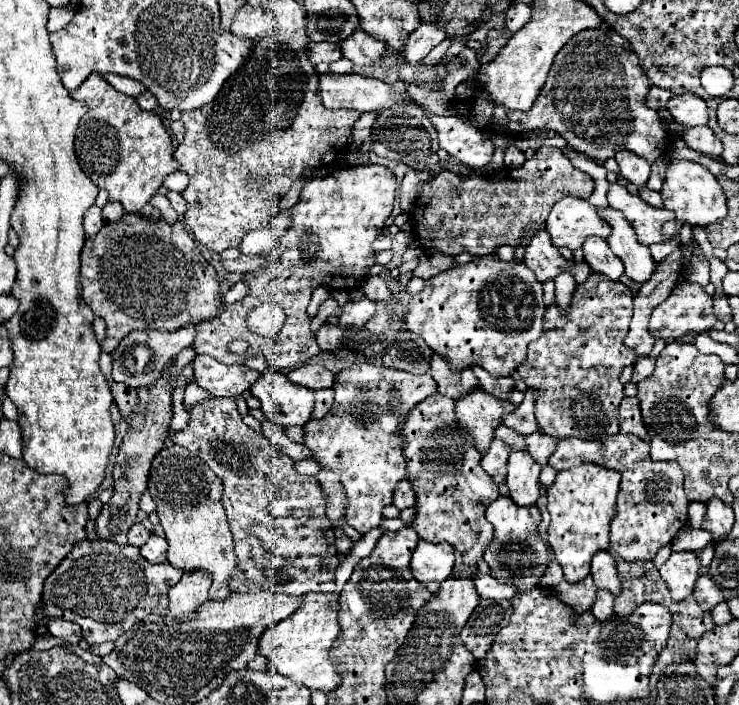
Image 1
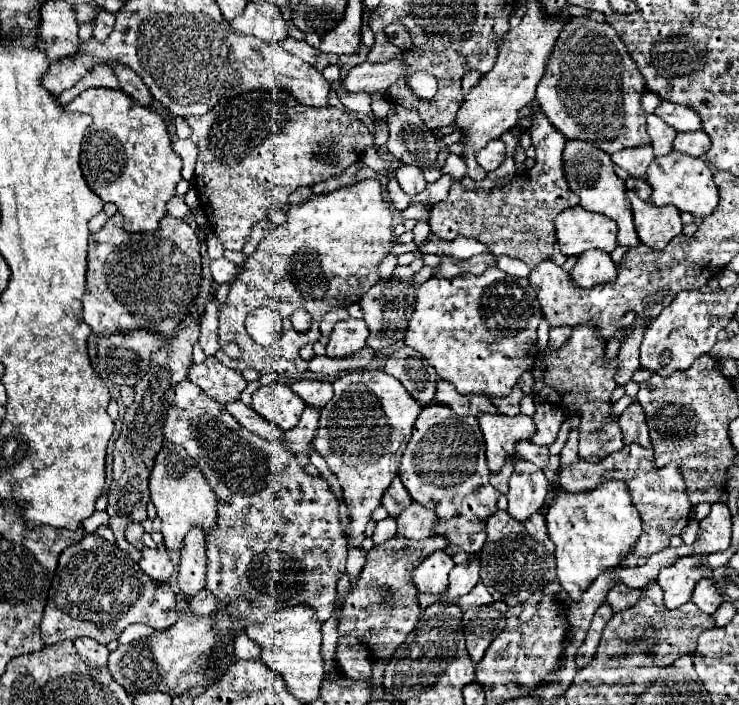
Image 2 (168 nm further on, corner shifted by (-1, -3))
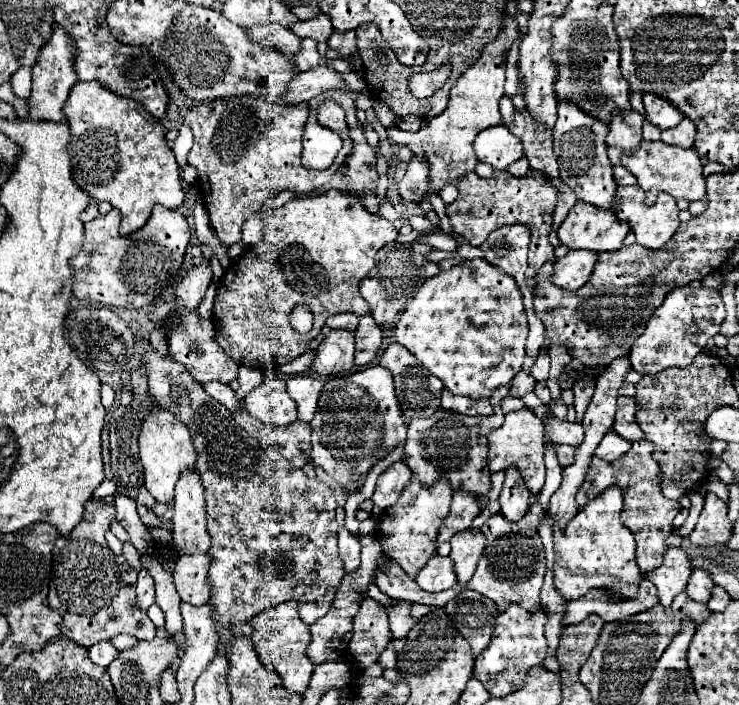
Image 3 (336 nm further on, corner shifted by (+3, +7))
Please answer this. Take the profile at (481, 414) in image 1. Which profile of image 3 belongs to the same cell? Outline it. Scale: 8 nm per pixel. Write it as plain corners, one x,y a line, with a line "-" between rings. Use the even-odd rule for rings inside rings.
522,408
516,412
508,412
504,424
488,432
488,468
490,472
496,472
506,470
512,464
518,466
530,492
538,494
544,486
544,446
546,440
542,432
542,420
532,410

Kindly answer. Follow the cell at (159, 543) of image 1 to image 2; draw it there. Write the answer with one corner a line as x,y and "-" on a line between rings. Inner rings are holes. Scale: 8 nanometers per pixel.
164,546
158,548
158,550
144,548
142,550
142,560
138,564
154,582
168,582
168,578
174,572
174,566
172,566

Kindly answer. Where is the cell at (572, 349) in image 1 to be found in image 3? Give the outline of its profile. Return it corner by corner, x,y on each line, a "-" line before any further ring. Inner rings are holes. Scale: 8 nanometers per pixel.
610,430
610,432
602,438
602,442
598,444
598,448
596,448
596,456
600,456
602,460
612,462
612,460
620,458
624,452
628,452
630,446
632,446
632,442
624,440
624,438
618,436
614,430

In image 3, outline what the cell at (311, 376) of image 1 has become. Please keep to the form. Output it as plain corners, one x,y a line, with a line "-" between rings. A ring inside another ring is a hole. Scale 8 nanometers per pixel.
292,376
286,380
288,394
298,406
298,418
304,422
310,422
316,412
316,402
320,396
320,390
324,386
324,378
318,376

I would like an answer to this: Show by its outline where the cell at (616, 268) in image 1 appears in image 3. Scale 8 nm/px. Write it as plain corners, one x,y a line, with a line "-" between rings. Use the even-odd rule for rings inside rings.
570,250
564,258
554,262
552,282
566,290
578,290
584,286
596,266
598,254
588,250

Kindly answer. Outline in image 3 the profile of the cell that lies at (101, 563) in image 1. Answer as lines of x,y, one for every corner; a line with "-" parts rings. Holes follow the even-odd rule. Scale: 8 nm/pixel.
88,500
82,522
68,536
54,542
48,604
62,616
62,634
84,648
90,648
98,640
110,640
120,632
140,640
152,640
156,626
146,610
136,606
136,570
124,556
116,556
104,538
114,520
114,508
98,506
98,500

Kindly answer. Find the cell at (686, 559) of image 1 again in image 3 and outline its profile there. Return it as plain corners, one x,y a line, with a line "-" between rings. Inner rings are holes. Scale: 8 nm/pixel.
668,548
662,566
648,572
648,580
658,588
658,598
662,606
670,606
674,596
686,590
688,578
692,574
690,556
684,548

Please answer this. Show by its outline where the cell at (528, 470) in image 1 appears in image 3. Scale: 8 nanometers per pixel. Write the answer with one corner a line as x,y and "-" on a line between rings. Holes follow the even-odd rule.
510,466
506,470
506,482
500,494
500,512
512,520
518,522
530,508
530,496
532,492
524,486
522,478
520,478
520,470
516,466

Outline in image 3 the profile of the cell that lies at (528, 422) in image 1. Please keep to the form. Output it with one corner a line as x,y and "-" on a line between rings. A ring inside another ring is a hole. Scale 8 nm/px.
552,414
542,416
544,420
544,436
546,440
554,442
554,444
580,444
580,440
584,438
584,426
578,422
566,422
566,420
558,420

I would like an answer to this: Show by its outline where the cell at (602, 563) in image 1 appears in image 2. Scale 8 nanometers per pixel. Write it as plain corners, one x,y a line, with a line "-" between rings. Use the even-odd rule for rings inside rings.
618,584
618,586
614,586
614,588
608,592
606,604
608,604
608,606
612,608
612,612
616,614
616,612
624,612
624,610
628,610
630,606
634,606
636,602
640,602
642,596
644,596
642,590
632,590
632,588
628,588
628,586

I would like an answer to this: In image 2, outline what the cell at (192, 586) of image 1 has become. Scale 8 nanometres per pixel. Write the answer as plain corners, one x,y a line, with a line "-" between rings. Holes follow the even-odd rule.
192,526
192,530
184,538
184,546
180,550
180,568
178,568
178,586
190,598
206,586
206,542
200,526

